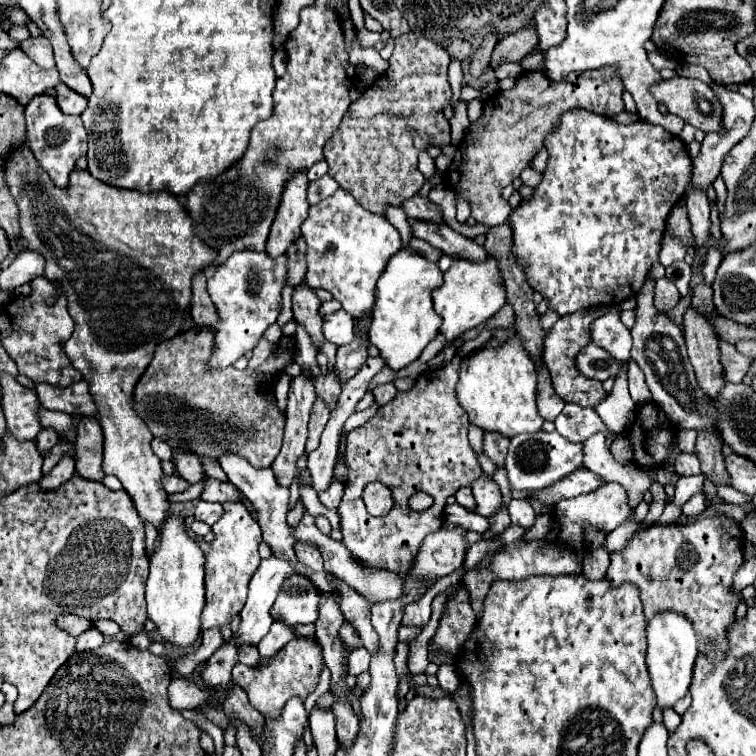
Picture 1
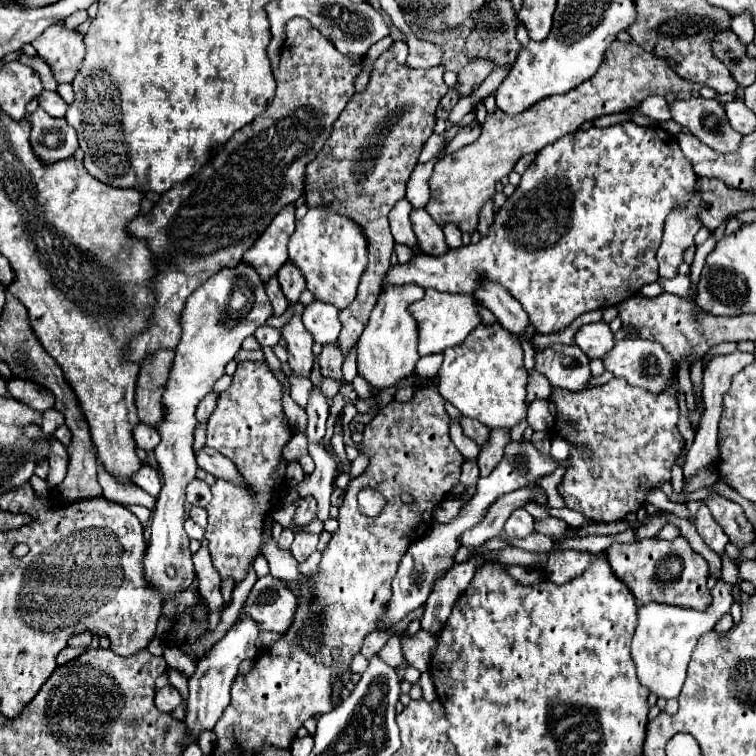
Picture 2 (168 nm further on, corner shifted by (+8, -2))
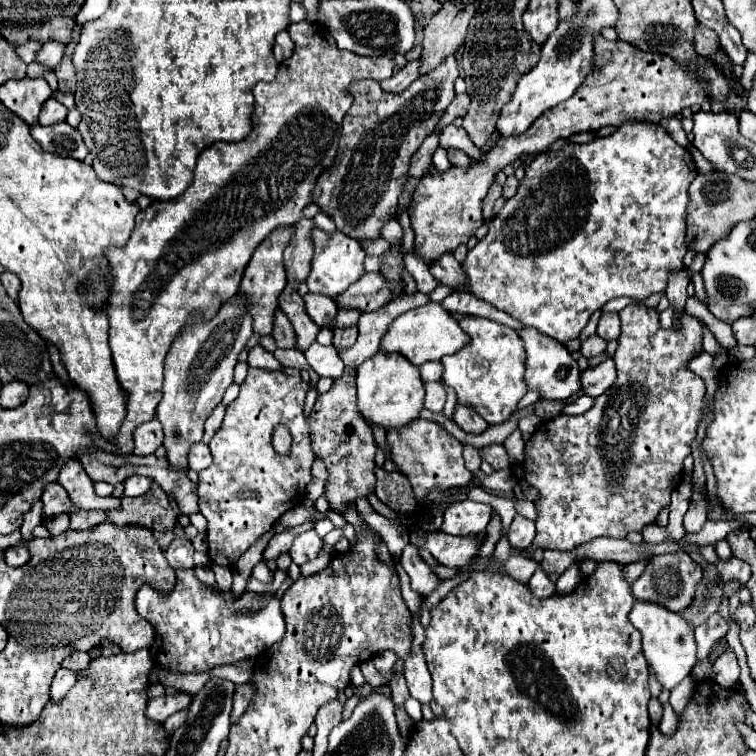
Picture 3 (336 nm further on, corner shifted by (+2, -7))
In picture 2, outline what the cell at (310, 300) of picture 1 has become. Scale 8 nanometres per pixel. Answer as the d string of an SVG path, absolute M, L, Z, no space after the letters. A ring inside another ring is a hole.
M287 260L283 264L283 268L279 270L279 284L281 284L281 290L285 294L285 298L293 304L293 302L299 302L299 296L305 292L305 278L301 274L301 270L295 268L295 264L291 260Z

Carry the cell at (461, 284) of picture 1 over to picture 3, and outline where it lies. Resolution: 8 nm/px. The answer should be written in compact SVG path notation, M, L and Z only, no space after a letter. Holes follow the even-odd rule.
M427 303L423 307L411 309L403 315L399 315L381 337L379 349L385 353L399 353L405 359L409 359L413 365L423 365L427 361L439 361L443 355L451 355L459 351L465 343L469 343L467 333L459 327L457 319L449 315L439 303Z

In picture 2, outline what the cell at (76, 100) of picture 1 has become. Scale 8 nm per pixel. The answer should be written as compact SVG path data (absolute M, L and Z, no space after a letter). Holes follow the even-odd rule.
M43 90L39 94L39 106L53 118L65 118L65 112L69 110L69 104L63 102L63 98L59 98L57 92L51 90Z

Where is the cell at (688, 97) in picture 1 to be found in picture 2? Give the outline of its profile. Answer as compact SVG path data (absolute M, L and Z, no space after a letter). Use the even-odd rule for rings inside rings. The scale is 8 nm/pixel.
M691 96L685 100L675 98L669 104L669 110L677 124L687 128L693 136L717 152L733 152L743 138L731 128L725 110L717 100L707 100L701 96Z

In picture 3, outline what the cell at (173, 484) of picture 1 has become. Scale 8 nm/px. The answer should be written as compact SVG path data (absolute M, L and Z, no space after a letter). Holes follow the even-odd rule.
M133 475L133 477L129 477L129 481L125 481L125 491L123 491L123 495L125 497L137 497L137 495L143 495L145 491L149 491L149 483L151 479L147 479L147 477L137 477L137 475Z

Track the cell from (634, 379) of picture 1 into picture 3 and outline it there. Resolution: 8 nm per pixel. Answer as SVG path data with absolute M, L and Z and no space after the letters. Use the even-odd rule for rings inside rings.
M532 404L511 415L511 417L504 423L489 426L488 429L480 435L465 433L453 420L448 419L444 414L433 413L425 408L421 411L421 418L437 422L462 444L473 445L475 448L481 449L493 443L503 444L505 439L516 429L519 421L525 417L534 415L534 413L535 404Z

